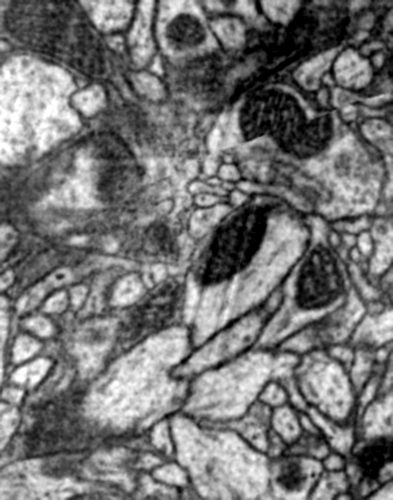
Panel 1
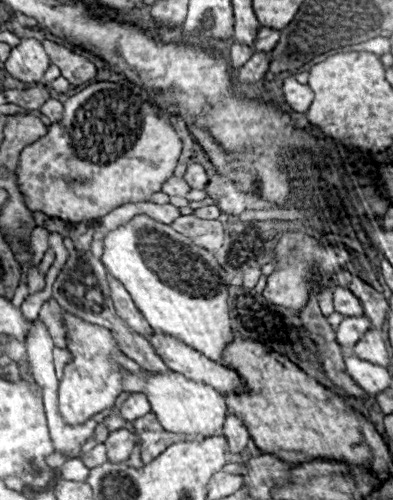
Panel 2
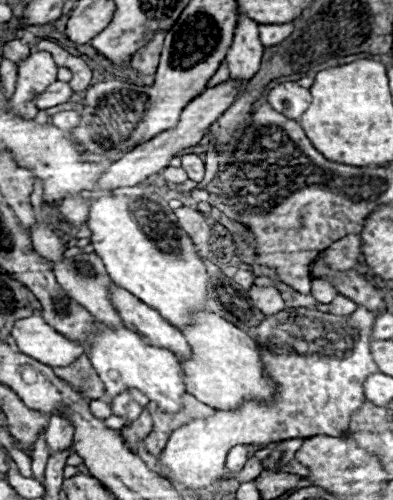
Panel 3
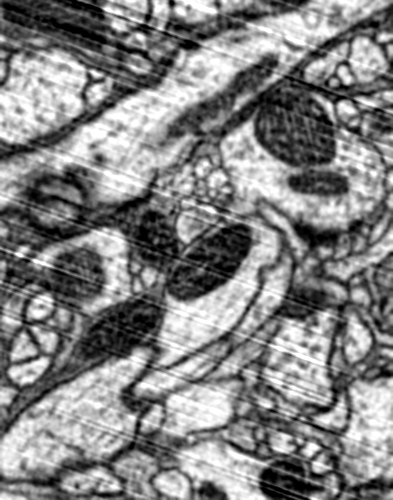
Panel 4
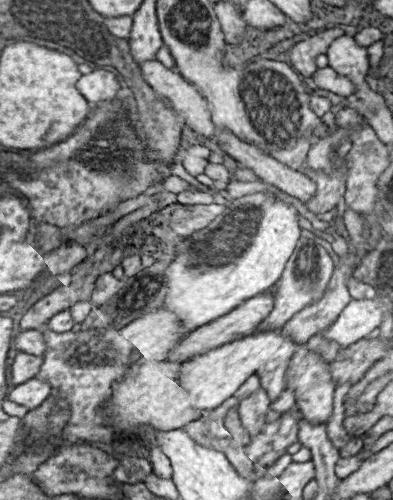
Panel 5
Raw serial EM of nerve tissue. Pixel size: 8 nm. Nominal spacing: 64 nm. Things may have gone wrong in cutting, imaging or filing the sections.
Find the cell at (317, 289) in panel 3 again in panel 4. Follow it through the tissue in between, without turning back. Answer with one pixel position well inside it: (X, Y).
(65, 316)

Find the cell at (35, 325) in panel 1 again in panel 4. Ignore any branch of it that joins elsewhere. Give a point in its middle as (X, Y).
(49, 340)

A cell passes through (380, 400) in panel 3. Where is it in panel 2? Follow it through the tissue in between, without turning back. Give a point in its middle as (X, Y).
(369, 379)

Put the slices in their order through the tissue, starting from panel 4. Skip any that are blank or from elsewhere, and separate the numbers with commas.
4, 2, 1, 5, 3

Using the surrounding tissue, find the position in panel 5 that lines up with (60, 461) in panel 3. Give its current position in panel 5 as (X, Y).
(315, 444)

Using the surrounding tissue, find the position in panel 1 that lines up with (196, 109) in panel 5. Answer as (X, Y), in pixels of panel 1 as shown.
(191, 125)

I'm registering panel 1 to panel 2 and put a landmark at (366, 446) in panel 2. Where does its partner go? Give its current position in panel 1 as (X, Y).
(40, 434)

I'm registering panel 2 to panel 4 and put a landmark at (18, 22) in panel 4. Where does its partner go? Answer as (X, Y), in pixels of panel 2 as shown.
(374, 26)

